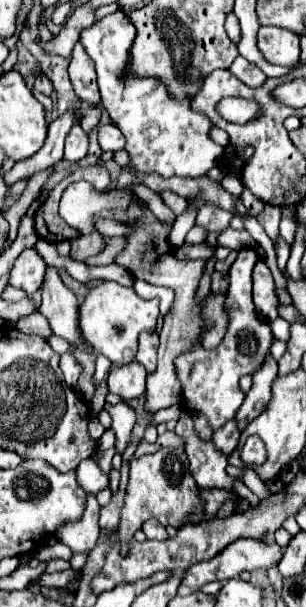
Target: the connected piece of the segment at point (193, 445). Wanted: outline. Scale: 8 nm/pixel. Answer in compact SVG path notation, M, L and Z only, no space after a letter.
M190 418L178 420L174 432L184 440L186 456L190 460L190 472L192 472L198 486L202 486L202 488L228 488L228 490L237 492L241 499L248 500L251 507L260 502L260 499L241 481L230 478L226 474L226 466L228 466L226 456L214 446L212 440L202 440L198 436Z

